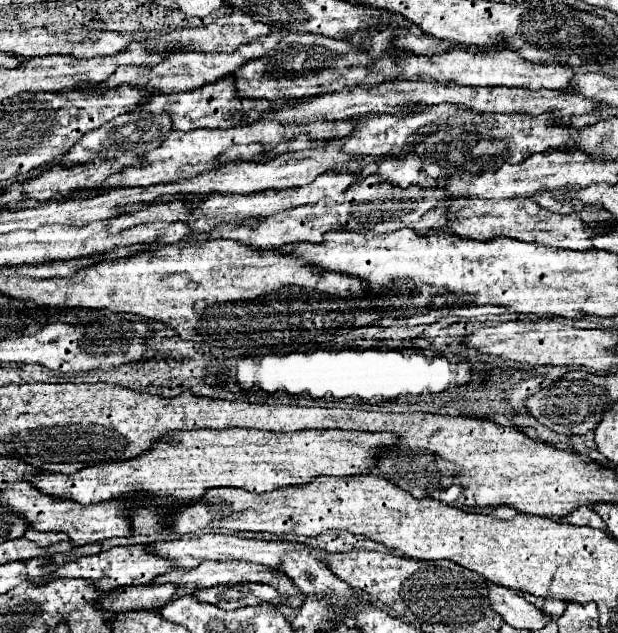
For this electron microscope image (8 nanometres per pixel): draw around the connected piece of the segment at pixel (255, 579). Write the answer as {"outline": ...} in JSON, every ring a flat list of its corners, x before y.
{"outline":[[203,561,201,565,197,565,195,569,179,569,175,567,173,571,159,575,151,581,151,585,165,585,171,583,177,587,175,595,169,601,175,601,183,595,191,595,195,591,203,591,203,589,211,589,215,585,235,585,235,583,273,583,273,587,279,587,279,591,283,591,283,595,291,595,291,603,287,603,289,607,301,607,305,601,305,595,291,583,291,579,287,579,287,575,283,575,283,571,271,571,271,567,263,567,257,563,247,563,247,561,229,561,229,563,219,563,219,561]]}

